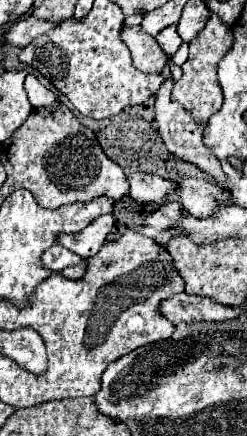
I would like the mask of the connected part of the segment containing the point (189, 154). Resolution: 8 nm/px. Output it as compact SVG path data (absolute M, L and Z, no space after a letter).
M170 76L170 78L166 78L166 80L162 82L160 90L158 90L156 96L154 96L154 100L156 100L156 102L154 102L156 122L158 122L158 130L160 130L160 134L162 134L162 140L164 140L166 148L168 148L172 154L176 154L178 158L182 158L182 160L186 160L186 162L192 162L194 166L198 166L198 168L202 168L204 172L212 174L222 188L228 188L228 186L226 186L226 176L224 176L218 160L212 160L212 156L208 156L208 150L206 150L204 144L202 144L204 124L196 124L180 104L176 104L176 102L170 100L170 90L172 90L172 86L174 86L174 78Z

